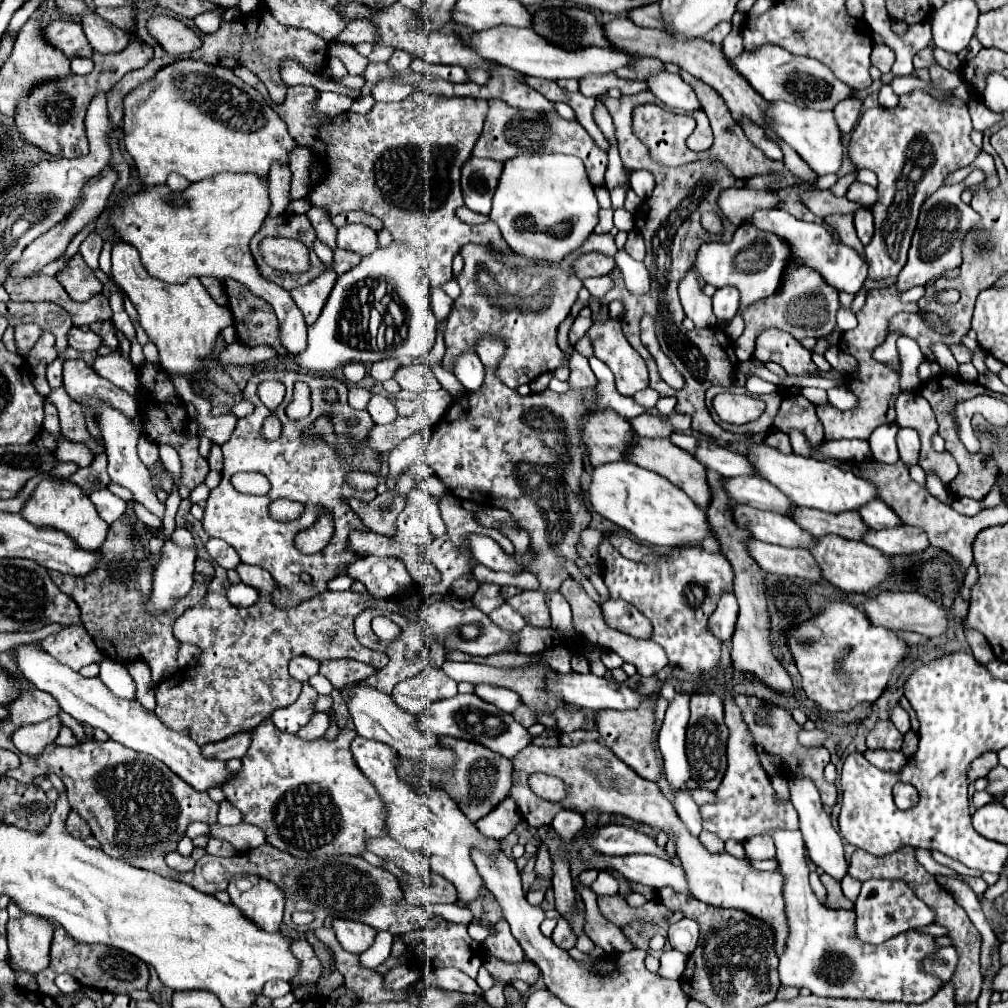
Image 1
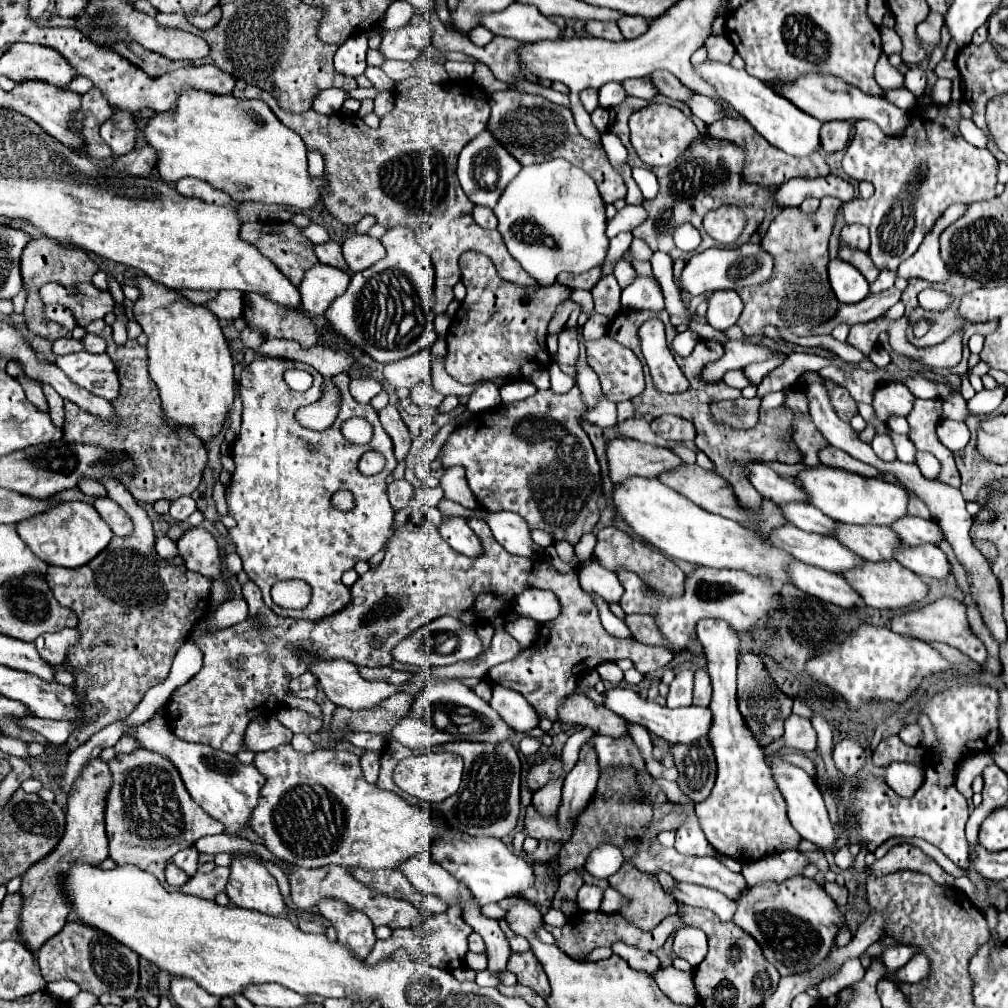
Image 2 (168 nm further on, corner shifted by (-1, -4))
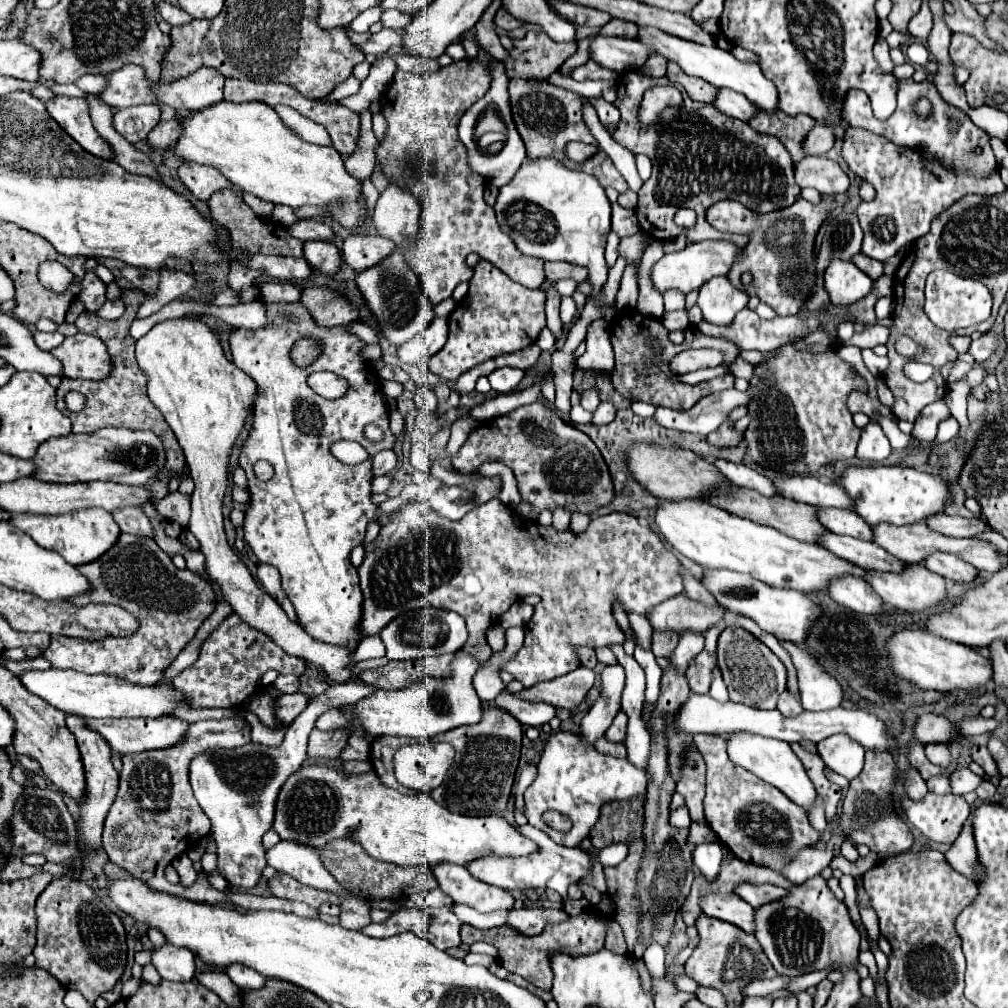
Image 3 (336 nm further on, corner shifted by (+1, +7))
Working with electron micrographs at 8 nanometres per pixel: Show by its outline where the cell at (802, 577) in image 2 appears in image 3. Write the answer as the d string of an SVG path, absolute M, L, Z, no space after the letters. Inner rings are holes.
M846 574L836 576L828 582L828 596L832 596L838 604L862 612L862 614L882 614L882 600L880 596L866 584L866 580Z

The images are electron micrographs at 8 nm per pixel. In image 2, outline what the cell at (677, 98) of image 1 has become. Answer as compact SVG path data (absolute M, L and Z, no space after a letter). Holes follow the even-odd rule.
M692 95L692 99L688 101L688 107L706 125L712 125L714 121L720 121L722 117L728 117L728 115L724 115L724 105L720 105L716 99L708 99L704 95Z

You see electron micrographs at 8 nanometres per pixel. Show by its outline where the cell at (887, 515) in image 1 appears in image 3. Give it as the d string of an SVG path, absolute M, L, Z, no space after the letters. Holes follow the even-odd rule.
M944 512L932 514L930 518L924 520L924 524L930 530L934 530L942 536L950 536L950 538L972 538L978 532L984 532L984 530L990 528L982 520L966 520L966 518L960 518L960 516L946 516Z

